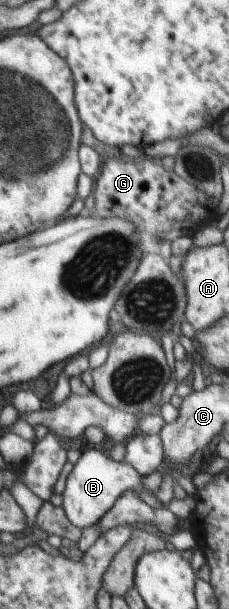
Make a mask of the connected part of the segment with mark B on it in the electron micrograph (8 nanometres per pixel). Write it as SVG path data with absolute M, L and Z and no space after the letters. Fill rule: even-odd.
M98 449L81 453L69 474L63 493L63 508L70 523L77 528L92 527L99 523L104 514L116 503L126 490L134 490L140 499L154 508L164 506L160 500L143 486L142 475L128 462L116 462Z

